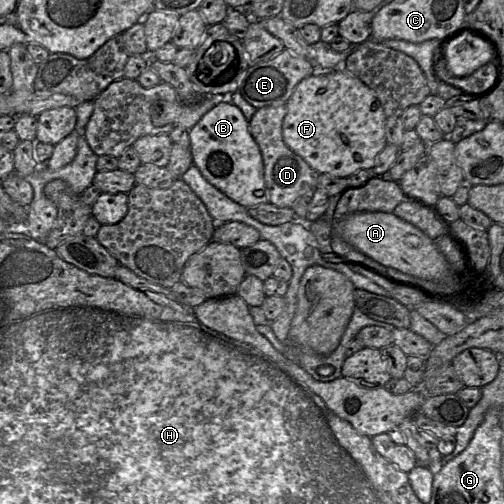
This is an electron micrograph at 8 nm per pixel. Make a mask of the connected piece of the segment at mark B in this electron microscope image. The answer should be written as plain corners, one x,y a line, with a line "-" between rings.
221,101
189,129
193,164
203,177
246,208
269,203
261,150
249,130
249,121
231,102

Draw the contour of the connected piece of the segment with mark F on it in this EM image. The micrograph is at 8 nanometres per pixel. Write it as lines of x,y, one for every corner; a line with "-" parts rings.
342,68
317,71
301,80
287,104
282,124
284,143
319,174
347,178
358,170
372,170
378,154
386,146
386,115
372,89

